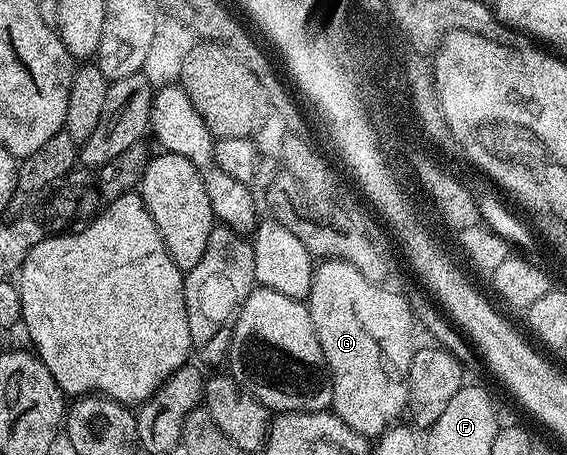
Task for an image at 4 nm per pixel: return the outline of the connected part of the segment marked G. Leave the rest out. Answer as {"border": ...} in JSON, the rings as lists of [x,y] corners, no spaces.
{"border":[[[322,259],[313,269],[313,281],[307,297],[307,307],[323,358],[329,365],[329,377],[333,383],[332,411],[337,413],[351,430],[376,438],[394,423],[397,415],[406,411],[409,402],[409,367],[415,345],[409,339],[407,325],[409,313],[397,295],[390,295],[374,284],[360,267],[346,260]]]}

